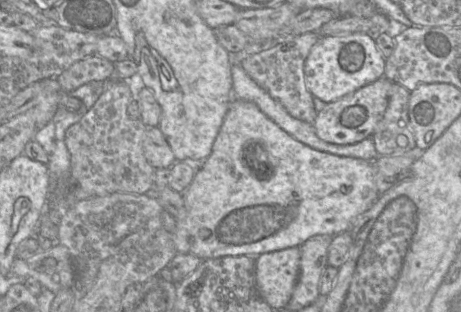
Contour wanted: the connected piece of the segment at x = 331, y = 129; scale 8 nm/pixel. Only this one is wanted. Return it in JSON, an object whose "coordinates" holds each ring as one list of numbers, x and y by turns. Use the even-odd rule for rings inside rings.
{"coordinates":[[383,76,351,94,326,103,324,108,317,112,313,123,317,136,325,142,339,145,355,144,367,137,372,138,387,108,392,84,392,81]]}

